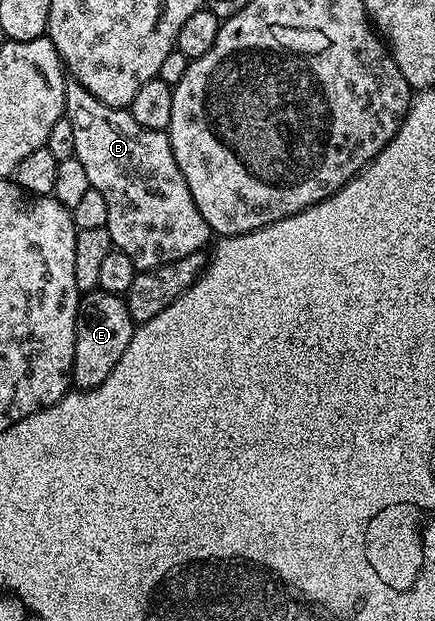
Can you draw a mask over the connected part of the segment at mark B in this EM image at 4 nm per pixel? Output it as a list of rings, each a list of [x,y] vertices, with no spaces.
[[[75,81],[64,84],[64,118],[74,125],[74,157],[82,161],[86,177],[90,177],[90,185],[98,189],[106,200],[107,229],[115,250],[126,253],[141,271],[205,250],[204,242],[210,238],[210,232],[206,221],[202,221],[202,213],[198,213],[198,205],[194,205],[194,197],[190,197],[190,189],[186,185],[186,177],[182,177],[182,169],[178,169],[178,161],[174,161],[167,131],[138,125],[131,110],[98,101],[98,97]]]

